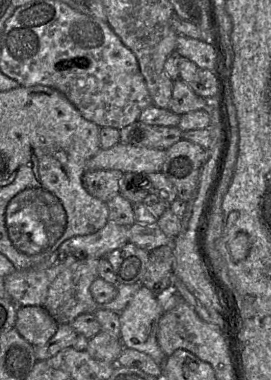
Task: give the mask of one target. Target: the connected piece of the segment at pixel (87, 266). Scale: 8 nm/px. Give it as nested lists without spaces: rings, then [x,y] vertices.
[[[100,258],[76,261],[51,283],[43,308],[58,323],[71,323],[83,313],[95,313],[99,304],[91,294],[91,284],[99,277]]]

